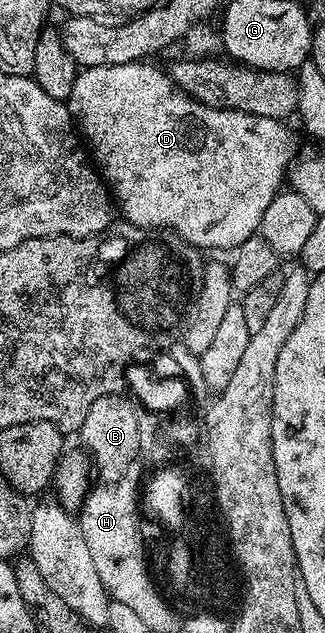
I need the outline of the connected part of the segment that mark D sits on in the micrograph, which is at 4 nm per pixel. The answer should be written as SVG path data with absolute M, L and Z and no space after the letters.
M152 62L94 66L77 71L74 90L66 103L90 148L92 143L95 167L110 185L119 215L121 212L127 223L139 228L171 230L201 250L235 250L246 238L257 235L262 214L266 214L266 206L281 191L286 169L294 160L287 123L206 106L181 92L171 75L165 69L163 72L155 68Z

